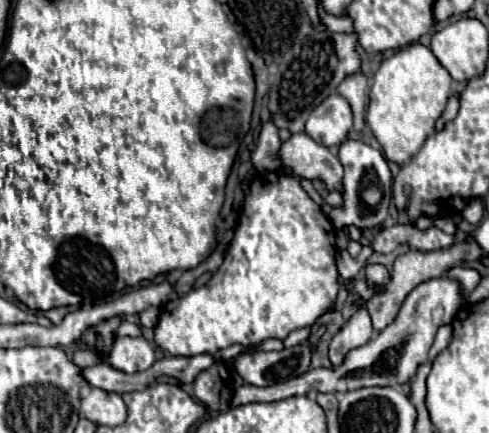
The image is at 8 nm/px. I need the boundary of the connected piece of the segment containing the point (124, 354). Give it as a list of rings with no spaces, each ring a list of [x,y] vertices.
[[[118,337],[108,355],[108,363],[126,373],[146,371],[154,361],[154,349],[144,337]]]

